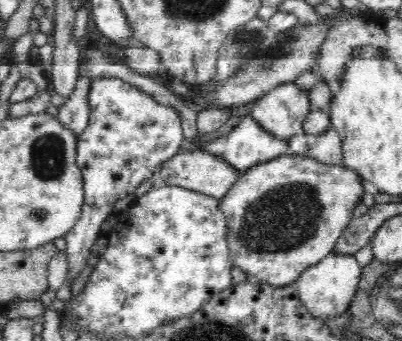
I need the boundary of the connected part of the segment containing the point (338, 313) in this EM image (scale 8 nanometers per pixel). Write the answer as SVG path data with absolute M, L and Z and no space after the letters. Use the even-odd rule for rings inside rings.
M331 252L323 260L301 273L293 284L297 288L302 304L311 315L325 320L333 318L341 321L341 316L349 310L356 296L361 274L361 265L353 254Z

